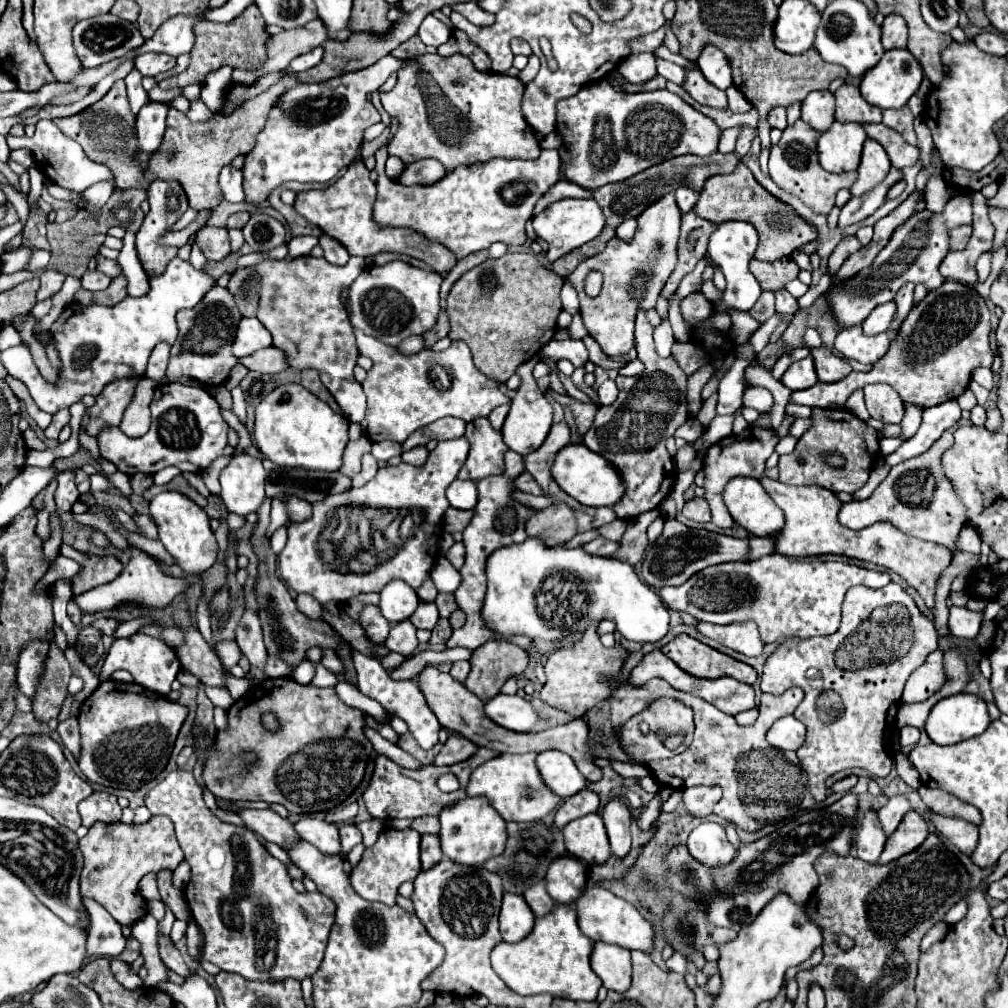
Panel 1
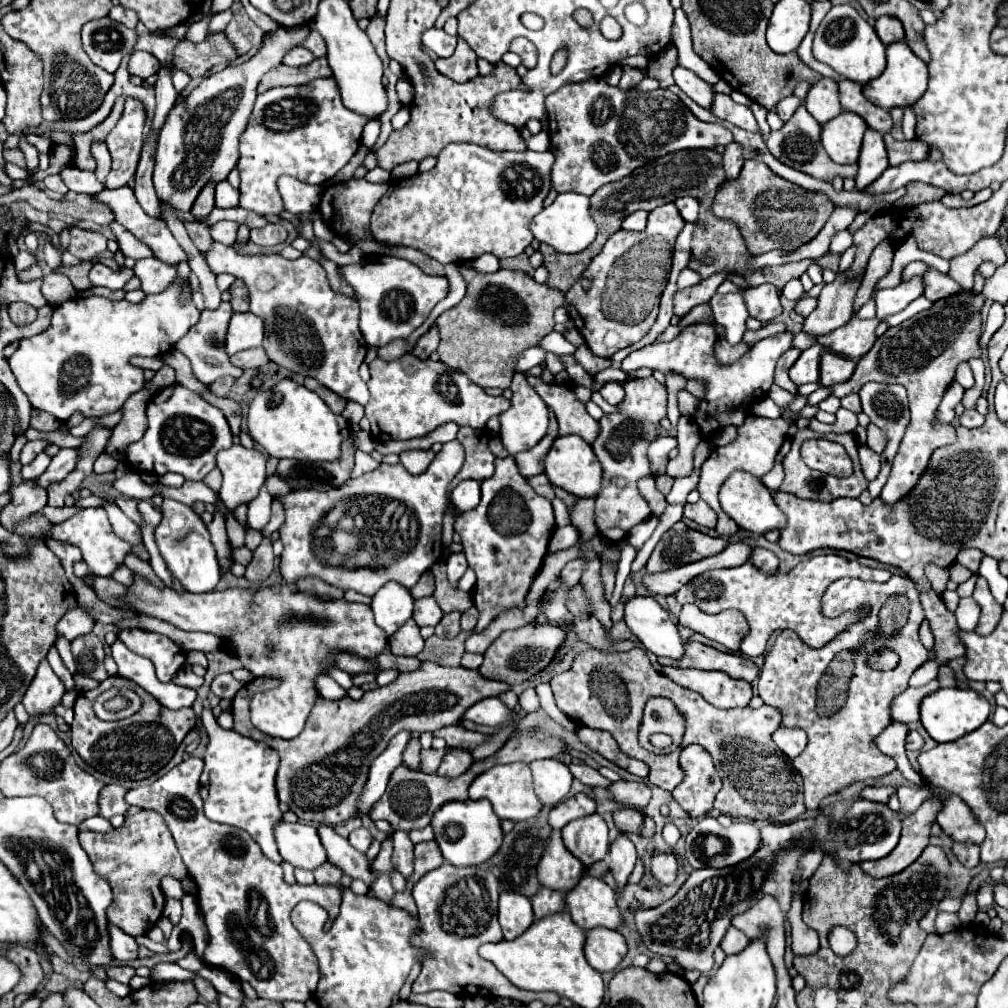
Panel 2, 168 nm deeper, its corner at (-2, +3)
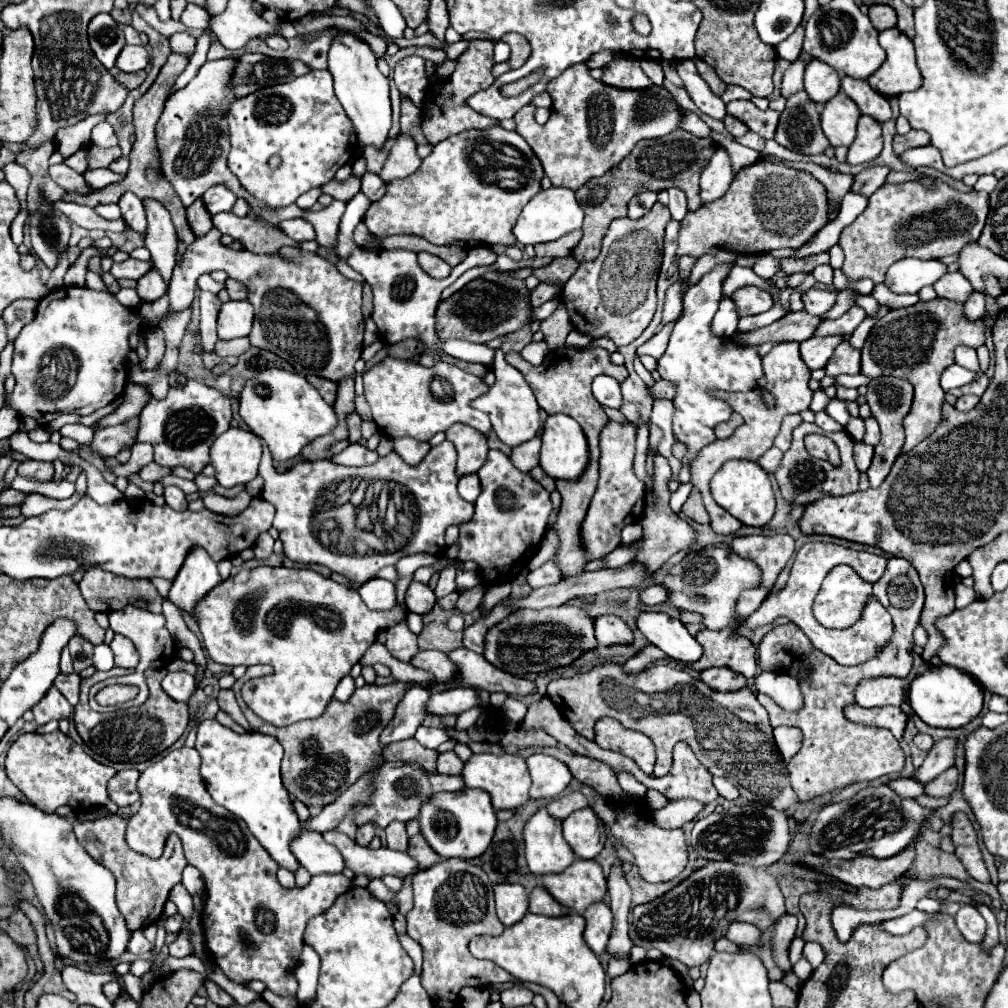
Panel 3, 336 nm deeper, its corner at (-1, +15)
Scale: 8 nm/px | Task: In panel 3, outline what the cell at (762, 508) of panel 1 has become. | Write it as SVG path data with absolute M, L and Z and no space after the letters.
M730 460L722 464L720 470L710 480L710 492L718 506L728 510L734 518L738 518L746 526L764 526L774 516L776 500L774 500L772 484L768 474L758 466L758 462Z

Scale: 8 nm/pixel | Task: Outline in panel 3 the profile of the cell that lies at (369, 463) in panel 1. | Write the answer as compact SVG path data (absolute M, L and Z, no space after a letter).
M350 444L340 454L330 456L330 460L336 464L342 464L342 466L364 466L364 464L374 464L378 460L378 454L364 448L362 444Z

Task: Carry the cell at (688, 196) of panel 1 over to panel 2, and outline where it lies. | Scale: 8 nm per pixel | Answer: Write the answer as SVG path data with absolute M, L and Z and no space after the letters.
M687 196L687 198L677 198L675 204L677 204L679 214L681 214L681 218L683 218L685 222L695 222L695 220L697 220L699 202L697 202L695 198L691 198L691 196Z

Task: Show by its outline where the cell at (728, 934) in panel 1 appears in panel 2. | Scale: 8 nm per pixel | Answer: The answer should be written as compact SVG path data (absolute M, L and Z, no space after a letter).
M733 926L725 932L725 936L723 936L723 940L721 940L721 948L723 948L725 954L737 954L737 952L741 952L747 944L749 944L749 938L747 938L743 932L739 932L737 928L733 928Z

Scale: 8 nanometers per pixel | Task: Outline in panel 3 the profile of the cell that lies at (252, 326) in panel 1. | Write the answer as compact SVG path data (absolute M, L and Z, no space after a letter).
M226 302L218 312L218 338L232 340L240 336L248 336L252 328L252 304L244 302Z

